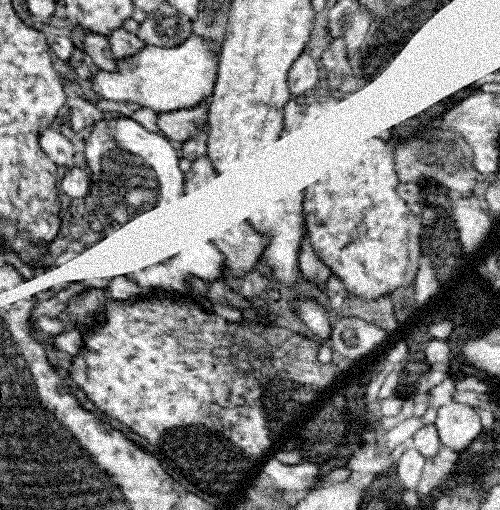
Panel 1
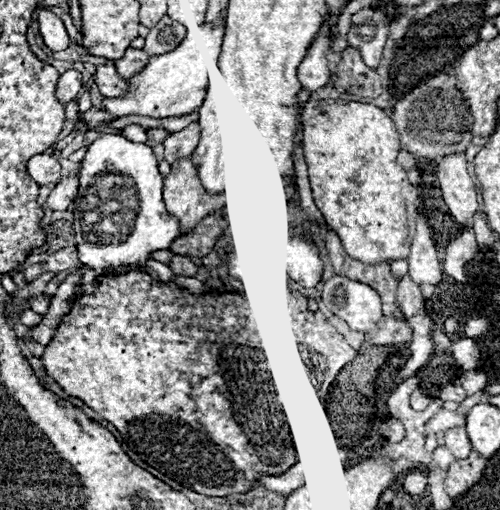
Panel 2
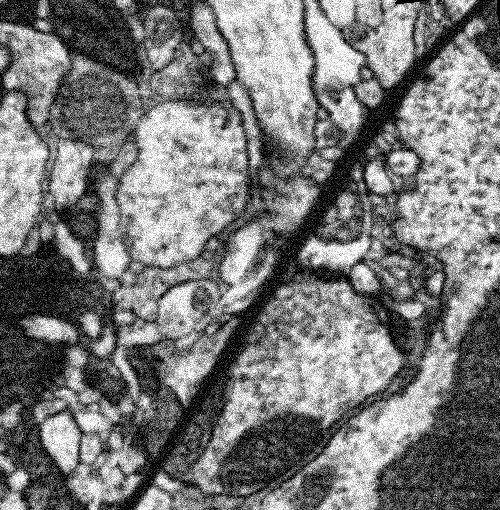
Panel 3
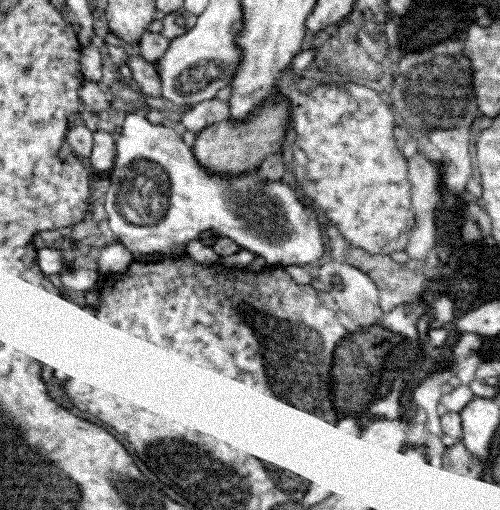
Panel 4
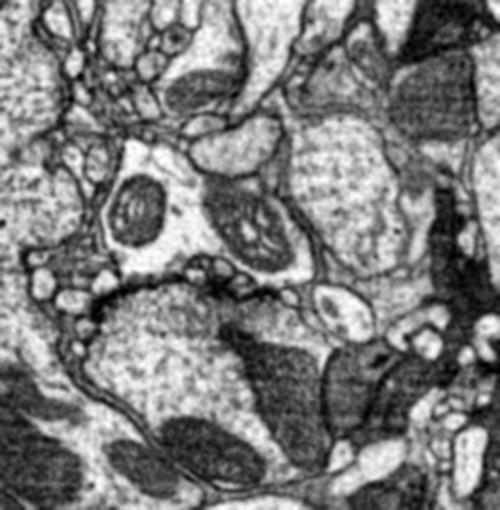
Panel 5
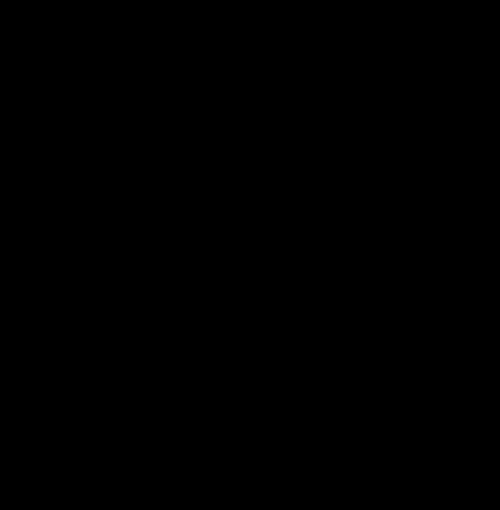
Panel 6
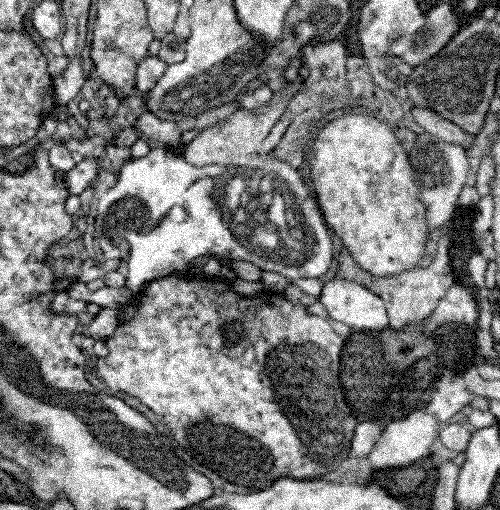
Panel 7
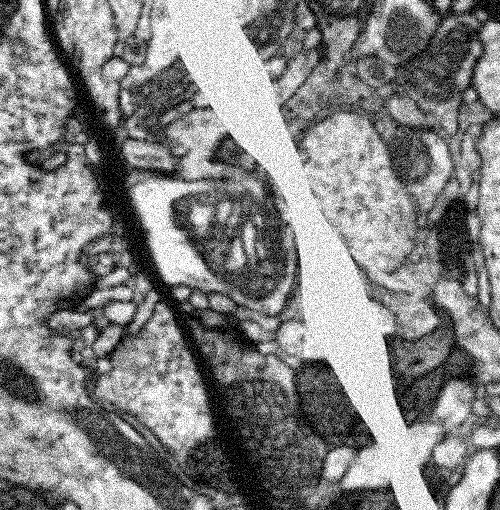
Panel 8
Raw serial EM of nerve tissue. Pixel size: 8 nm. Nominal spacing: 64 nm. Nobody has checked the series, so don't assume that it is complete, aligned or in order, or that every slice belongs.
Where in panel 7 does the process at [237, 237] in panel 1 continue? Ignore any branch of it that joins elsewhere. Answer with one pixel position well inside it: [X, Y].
[234, 144]

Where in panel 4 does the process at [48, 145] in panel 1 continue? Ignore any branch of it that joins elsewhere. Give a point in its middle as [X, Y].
[82, 142]

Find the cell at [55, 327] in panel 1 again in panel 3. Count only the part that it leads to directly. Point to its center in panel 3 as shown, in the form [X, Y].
[410, 310]

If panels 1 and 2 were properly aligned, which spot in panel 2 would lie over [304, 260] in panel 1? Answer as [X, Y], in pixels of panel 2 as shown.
[303, 212]

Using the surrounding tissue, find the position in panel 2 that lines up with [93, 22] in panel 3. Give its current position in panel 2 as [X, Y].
[445, 27]

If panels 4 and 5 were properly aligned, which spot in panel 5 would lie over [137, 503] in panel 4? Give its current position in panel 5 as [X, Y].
[147, 480]

